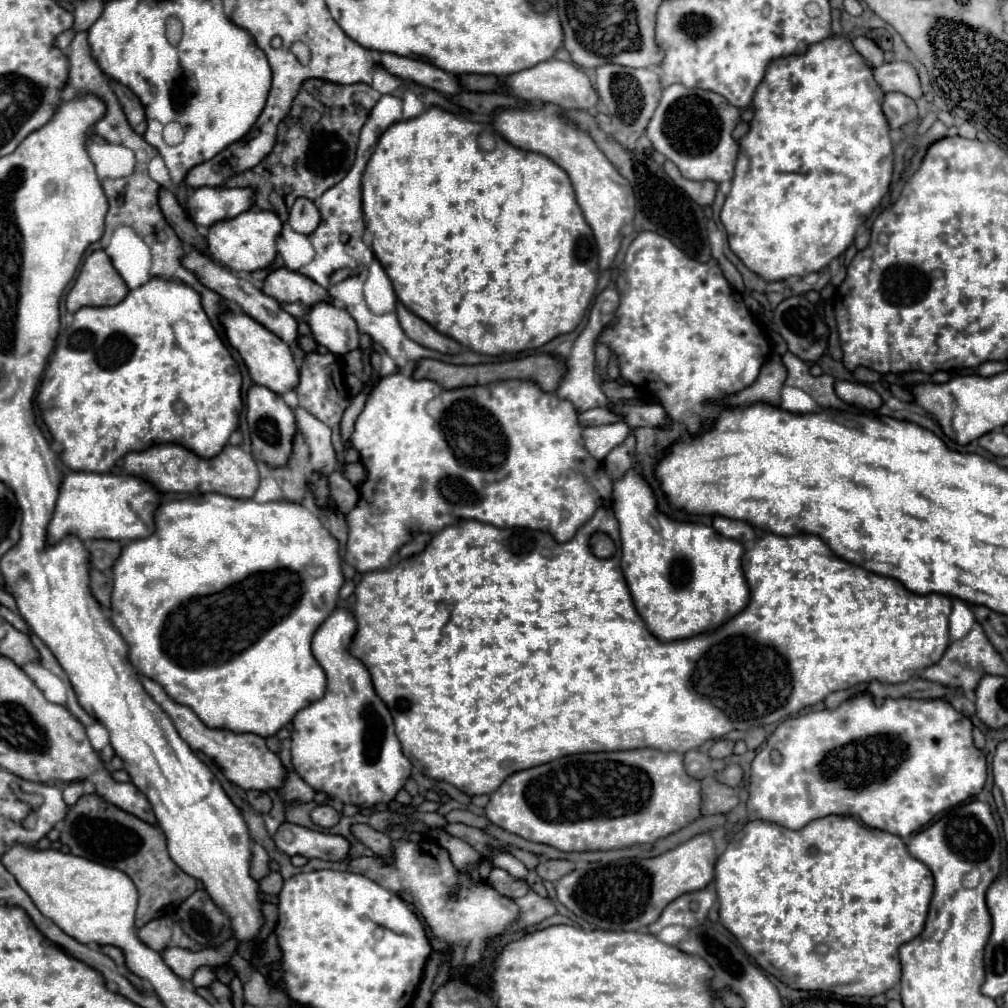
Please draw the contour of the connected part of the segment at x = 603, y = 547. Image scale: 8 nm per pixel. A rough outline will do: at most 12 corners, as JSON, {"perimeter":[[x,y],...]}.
{"perimeter":[[594,534],[592,550],[598,558],[614,554],[614,544],[608,536]]}

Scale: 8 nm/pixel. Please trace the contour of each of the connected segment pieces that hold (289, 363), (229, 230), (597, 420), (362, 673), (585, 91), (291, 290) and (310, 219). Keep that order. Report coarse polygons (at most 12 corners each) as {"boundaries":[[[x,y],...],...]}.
{"boundaries":[[[226,312],[228,342],[256,384],[298,386],[290,346],[242,312]],[[248,210],[210,228],[208,254],[234,272],[276,260],[282,220]],[[592,408],[582,412],[582,426],[620,422],[612,408]],[[354,616],[312,638],[328,676],[292,720],[292,764],[314,790],[370,808],[412,764]],[[546,60],[508,76],[528,102],[590,110],[598,92],[584,70]],[[284,268],[266,278],[264,294],[294,318],[332,296],[304,274]],[[298,198],[288,224],[300,234],[312,234],[320,212],[312,200]]]}

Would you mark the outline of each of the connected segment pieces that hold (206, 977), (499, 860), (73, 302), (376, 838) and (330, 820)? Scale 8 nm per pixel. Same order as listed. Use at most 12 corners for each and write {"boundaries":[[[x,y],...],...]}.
{"boundaries":[[[198,968],[192,984],[210,986],[216,980],[214,968]],[[508,852],[488,856],[492,866],[526,878],[526,866]],[[194,288],[66,296],[38,406],[66,468],[214,458],[242,374]],[[352,824],[350,832],[376,856],[390,860],[390,838],[366,824]],[[322,804],[312,812],[318,826],[338,824],[340,812]]]}

